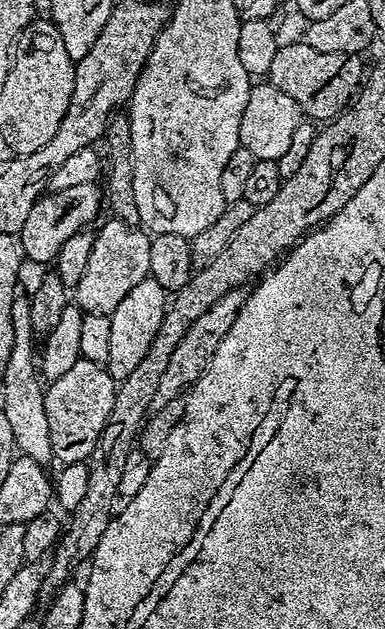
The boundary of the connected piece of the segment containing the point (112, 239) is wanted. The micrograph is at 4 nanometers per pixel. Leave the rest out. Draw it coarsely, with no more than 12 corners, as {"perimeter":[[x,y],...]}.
{"perimeter":[[114,218],[94,233],[73,294],[110,315],[149,275],[152,237]]}

